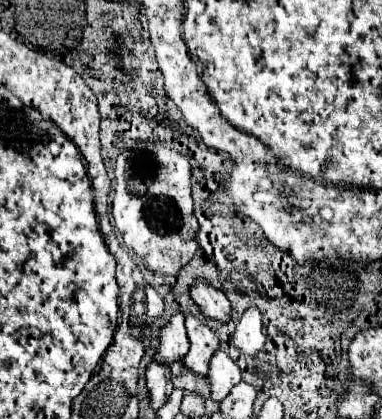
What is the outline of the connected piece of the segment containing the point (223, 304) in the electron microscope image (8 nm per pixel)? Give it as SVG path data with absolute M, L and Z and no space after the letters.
M199 278L191 286L191 298L197 302L203 316L213 318L213 320L221 320L221 322L229 322L231 304L221 290L209 286L205 280Z

